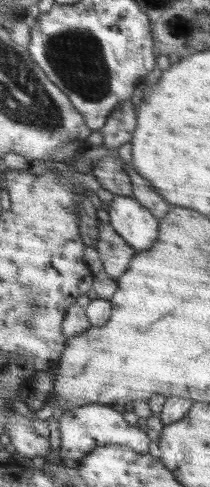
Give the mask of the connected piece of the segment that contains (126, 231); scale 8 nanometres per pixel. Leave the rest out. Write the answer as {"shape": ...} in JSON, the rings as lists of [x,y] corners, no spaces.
{"shape":[[[115,196],[109,204],[110,224],[115,228],[116,233],[124,238],[124,241],[137,251],[147,250],[152,247],[160,233],[160,219],[152,216],[147,208],[144,208],[133,196]]]}

